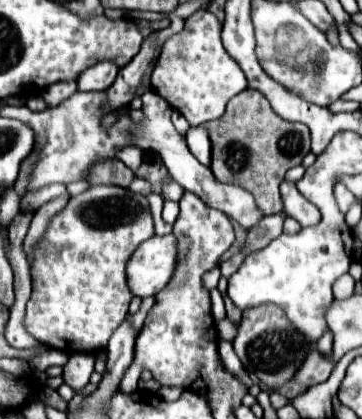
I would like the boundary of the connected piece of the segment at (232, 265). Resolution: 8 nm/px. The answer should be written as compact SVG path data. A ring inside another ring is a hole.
M237 253L237 255L233 255L229 261L225 261L225 263L221 263L221 275L225 277L225 279L229 279L237 269L239 269L239 265L243 263L243 259L245 259L245 255L243 253Z

